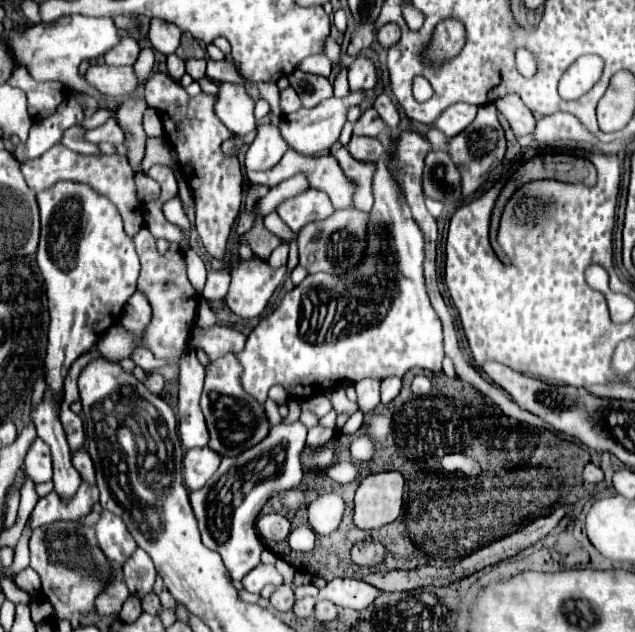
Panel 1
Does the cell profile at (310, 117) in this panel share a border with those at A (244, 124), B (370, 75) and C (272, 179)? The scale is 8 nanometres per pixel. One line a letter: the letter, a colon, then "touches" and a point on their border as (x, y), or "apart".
A: apart
B: touches (357, 90)
C: touches (306, 155)

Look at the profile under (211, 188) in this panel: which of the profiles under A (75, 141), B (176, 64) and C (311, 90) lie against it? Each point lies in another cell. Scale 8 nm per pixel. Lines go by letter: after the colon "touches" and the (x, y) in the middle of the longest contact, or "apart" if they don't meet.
A: apart
B: touches (172, 77)
C: apart

